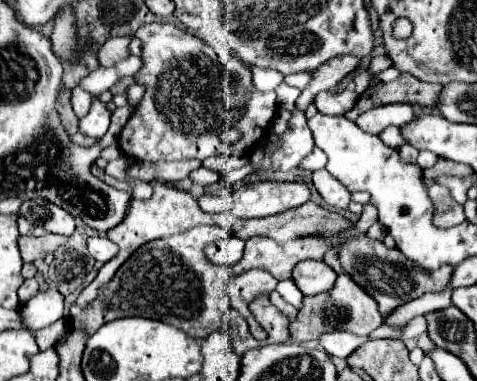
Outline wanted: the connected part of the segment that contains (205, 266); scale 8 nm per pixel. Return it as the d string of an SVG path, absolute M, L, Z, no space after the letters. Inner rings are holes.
M200 225L190 231L166 239L156 239L138 247L130 255L130 259L116 271L116 275L98 289L98 297L88 307L72 303L68 311L68 327L82 329L86 335L92 335L100 325L120 317L148 317L170 323L194 339L204 339L214 331L226 331L234 345L234 351L240 357L260 345L288 341L290 321L276 307L272 307L270 299L258 297L256 319L260 319L260 325L268 333L268 339L262 343L250 335L246 321L238 313L234 313L230 305L230 295L226 291L226 281L230 279L230 275L226 273L228 267L208 263L202 253L206 243L226 239L228 235L230 231L220 225Z

